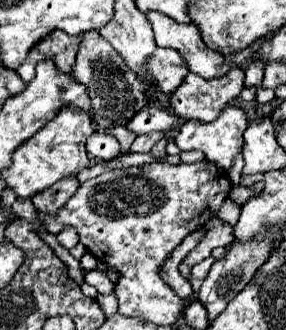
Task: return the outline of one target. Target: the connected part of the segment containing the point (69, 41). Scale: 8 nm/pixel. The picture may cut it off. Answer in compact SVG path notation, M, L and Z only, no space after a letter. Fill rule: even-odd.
M62 30L51 32L38 46L30 50L24 64L16 70L24 82L30 82L34 78L34 66L42 60L53 60L62 72L70 72L75 64L79 44L83 35L68 35ZM64 58L64 60L62 60Z

